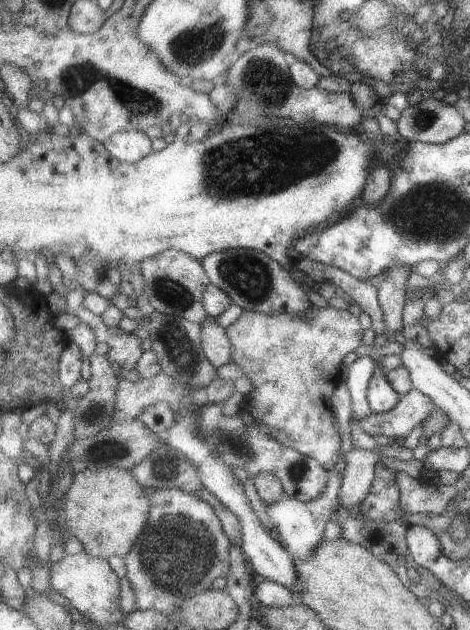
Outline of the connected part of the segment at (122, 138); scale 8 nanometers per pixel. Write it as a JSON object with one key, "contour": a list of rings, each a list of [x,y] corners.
{"contour":[[[123,130],[116,133],[105,147],[120,162],[136,164],[154,152],[153,143],[154,141],[142,131]]]}

